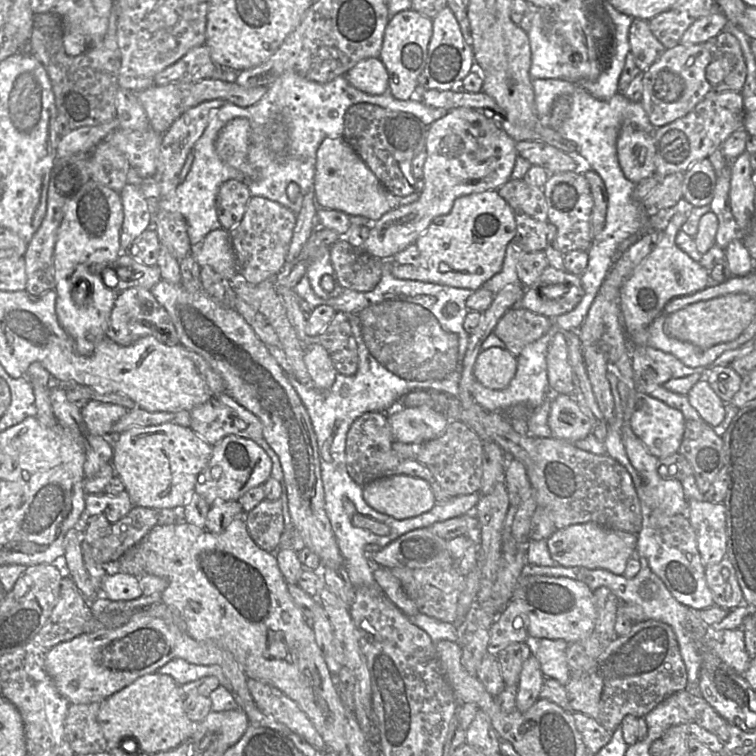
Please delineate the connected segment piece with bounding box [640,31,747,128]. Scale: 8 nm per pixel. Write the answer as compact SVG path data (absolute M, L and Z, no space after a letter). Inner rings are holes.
M722 31L709 41L697 45L683 45L667 49L662 56L643 72L643 92L641 104L650 123L659 128L684 117L701 102L711 91L742 92L747 77L746 63L741 46L729 32ZM724 55L730 55L734 67L718 85L712 86L706 77L706 68L713 61Z

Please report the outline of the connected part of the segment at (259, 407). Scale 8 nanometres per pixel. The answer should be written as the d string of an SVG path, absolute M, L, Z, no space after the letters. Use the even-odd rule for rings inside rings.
M160 280L151 289L151 293L170 315L180 344L203 357L223 378L226 393L261 421L263 437L278 456L282 467L291 523L301 535L306 548L319 557L321 569L322 567L339 568L344 566L343 557L325 511L324 488L316 435L304 404L285 377L276 359L235 308L219 304L203 290L191 293L184 289L181 284L171 284L165 280Z

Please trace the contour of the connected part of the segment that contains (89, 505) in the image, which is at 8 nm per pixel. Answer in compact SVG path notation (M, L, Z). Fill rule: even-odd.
M128 493L110 496L107 494L87 494L85 496L85 517L104 515L112 525L118 522L133 508Z

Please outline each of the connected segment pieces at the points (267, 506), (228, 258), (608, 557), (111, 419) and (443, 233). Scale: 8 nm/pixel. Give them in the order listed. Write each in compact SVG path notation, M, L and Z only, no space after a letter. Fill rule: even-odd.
M263 500L244 516L248 533L255 544L269 553L279 549L279 542L285 530L282 501Z
M220 228L210 232L202 242L192 246L192 255L200 267L210 266L216 273L233 283L238 279L236 259L229 231Z
M594 522L574 524L555 531L547 540L551 557L559 566L605 569L622 575L628 560L636 553L636 534L611 529Z
M90 400L81 409L86 432L110 438L113 438L111 437L113 425L127 412L128 409L123 406L96 400Z
M488 190L458 197L451 211L430 223L415 244L420 253L419 265L394 264L392 275L397 279L421 281L439 285L478 290L502 268L507 245L514 238L516 222L509 204L497 190Z

